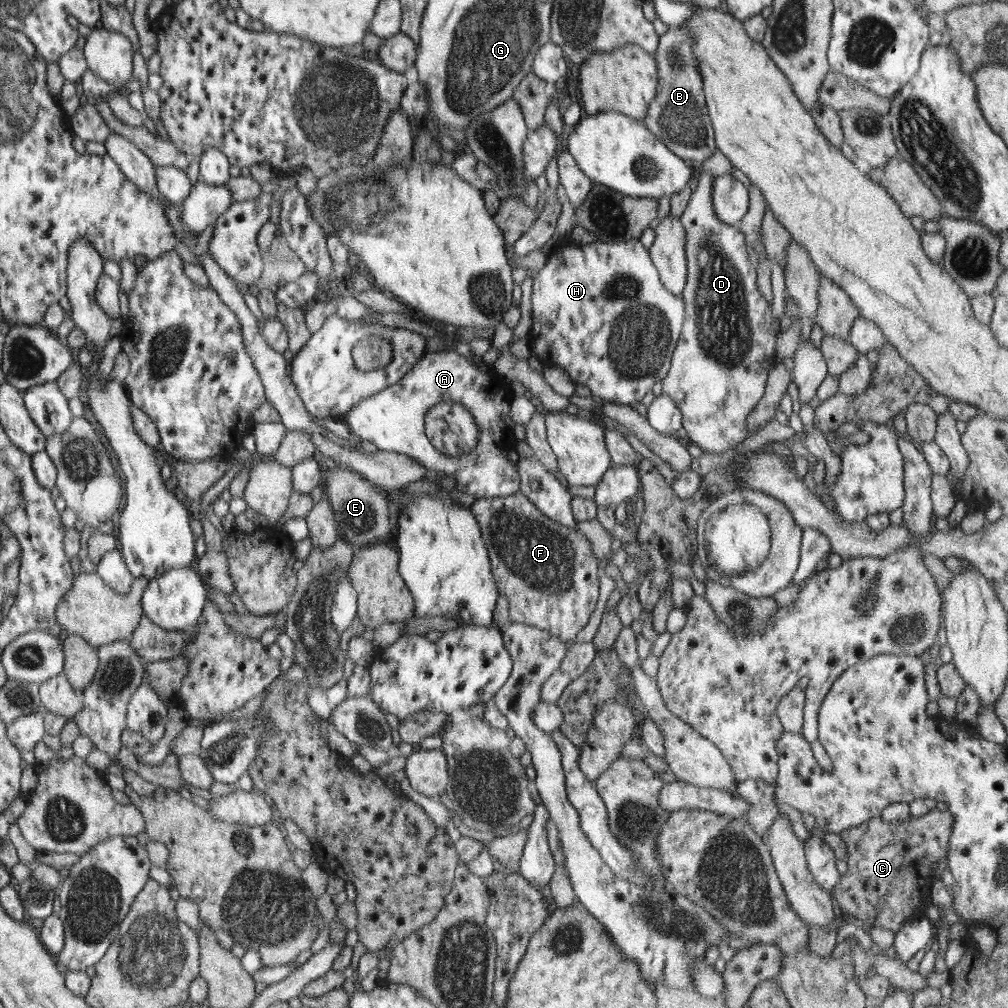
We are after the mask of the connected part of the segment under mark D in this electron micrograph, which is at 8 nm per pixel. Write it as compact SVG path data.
M704 170L698 173L698 186L680 216L685 230L687 258L687 281L682 294L685 319L669 372L661 383L662 394L670 397L681 411L682 425L690 443L710 454L720 454L755 433L746 428L746 421L766 394L767 377L776 363L777 332L772 327L771 306L757 288L757 270L750 262L745 234L737 226L717 219L711 197L715 177Z

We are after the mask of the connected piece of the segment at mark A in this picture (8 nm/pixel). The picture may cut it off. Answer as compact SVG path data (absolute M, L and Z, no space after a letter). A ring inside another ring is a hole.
M460 350L457 351L436 351L436 352L425 352L421 356L421 359L418 361L416 366L405 376L404 379L400 380L398 383L394 384L393 387L386 388L385 391L378 392L378 395L366 398L362 400L361 403L357 405L354 409L350 409L348 413L346 413L347 421L344 422L344 425L348 428L350 432L350 436L356 436L360 438L360 440L367 440L378 447L379 452L382 451L394 451L399 452L400 454L405 454L410 458L413 458L416 462L419 462L422 466L425 466L427 470L432 470L432 472L437 472L442 477L452 476L456 480L456 488L455 491L464 492L464 494L475 496L479 499L482 498L495 498L495 497L506 497L514 495L515 492L520 490L521 486L521 475L518 472L517 463L513 463L505 452L508 449L514 448L514 442L511 444L506 444L506 434L510 434L510 430L514 428L514 424L512 424L512 420L510 420L510 388L508 388L508 379L500 376L496 370L491 372L480 372L474 364L472 364L472 360L468 360L468 358L464 358L464 355ZM440 402L458 402L458 404L462 404L472 417L474 417L474 424L478 426L478 430L480 430L480 437L478 437L478 445L476 445L476 449L470 452L469 454L463 454L462 456L450 456L448 454L442 454L440 451L436 450L430 441L428 441L428 437L426 437L426 425L424 425L424 416L428 414L428 410L432 408L432 406L436 406L436 404L440 404Z

